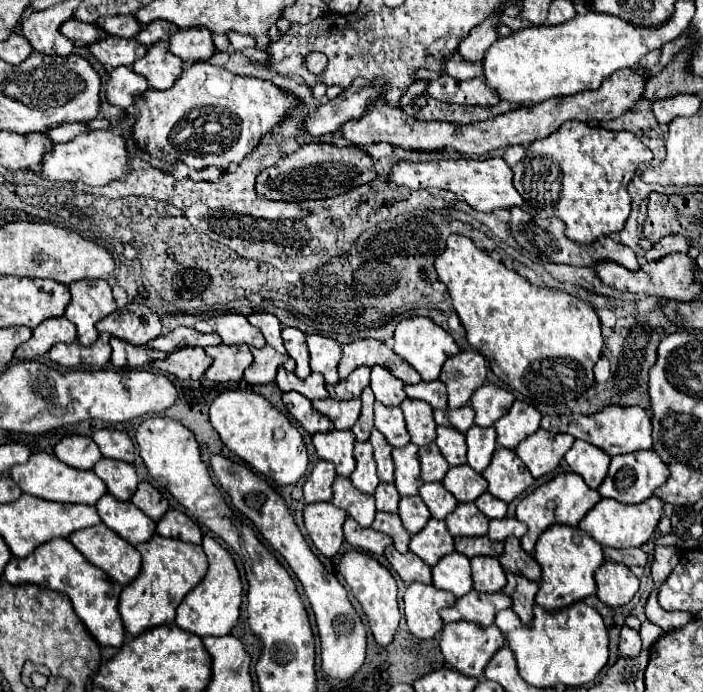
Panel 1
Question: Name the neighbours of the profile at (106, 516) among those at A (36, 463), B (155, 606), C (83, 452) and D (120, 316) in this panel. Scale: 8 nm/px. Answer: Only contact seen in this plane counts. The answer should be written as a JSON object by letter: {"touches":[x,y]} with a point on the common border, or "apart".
{"A":{"touches":[100,497]},"B":{"touches":[147,540]},"C":"apart","D":"apart"}

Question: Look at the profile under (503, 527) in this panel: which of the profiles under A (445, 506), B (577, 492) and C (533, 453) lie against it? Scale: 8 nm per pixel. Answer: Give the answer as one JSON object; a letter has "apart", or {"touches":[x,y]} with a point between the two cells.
{"A":"apart","B":{"touches":[526,526]},"C":"apart"}

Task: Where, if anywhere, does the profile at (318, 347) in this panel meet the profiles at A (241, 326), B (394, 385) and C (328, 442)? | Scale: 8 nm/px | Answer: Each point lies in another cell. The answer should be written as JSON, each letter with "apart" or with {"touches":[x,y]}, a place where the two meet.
{"A":"apart","B":"apart","C":"apart"}

